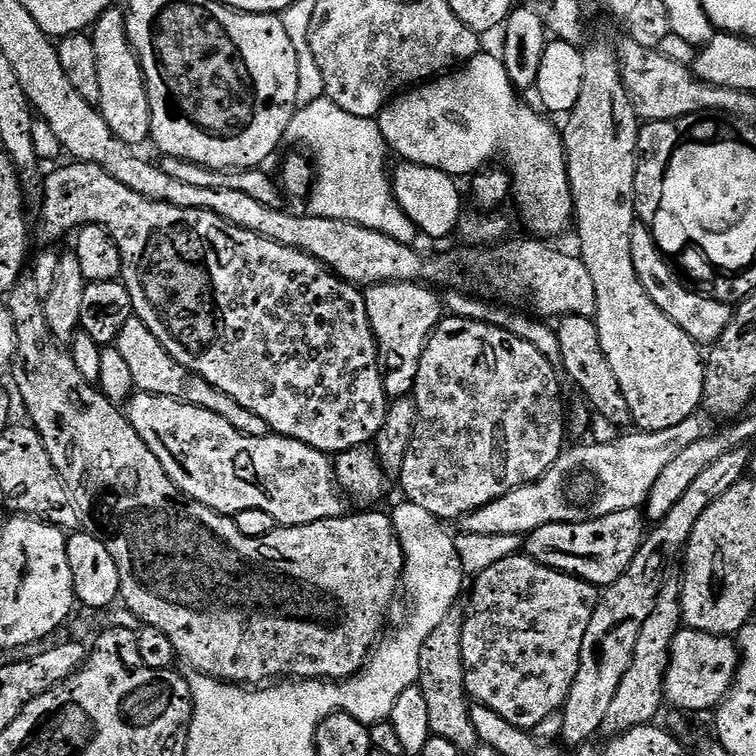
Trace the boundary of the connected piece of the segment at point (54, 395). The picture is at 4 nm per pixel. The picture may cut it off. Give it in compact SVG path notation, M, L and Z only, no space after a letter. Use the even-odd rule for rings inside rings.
M22 278L6 294L8 313L16 327L16 359L10 369L11 379L16 379L15 391L18 400L24 403L28 411L27 419L32 427L38 430L40 437L44 439L46 454L50 454L50 462L54 462L54 470L62 478L62 482L68 488L68 497L72 499L72 505L80 516L80 528L91 536L100 536L103 533L103 541L106 550L110 550L114 562L118 565L118 578L120 579L120 600L127 611L136 615L141 625L149 624L158 630L162 630L174 642L174 650L181 661L189 664L192 672L201 672L203 676L212 676L215 680L225 680L228 684L241 686L260 686L265 682L275 681L277 678L295 678L297 680L326 680L339 682L356 675L365 664L368 663L382 633L385 631L384 619L396 600L396 592L401 591L402 577L404 574L404 548L396 536L396 530L392 527L392 518L387 511L372 512L376 510L360 510L357 516L345 514L335 516L329 520L319 520L303 524L297 528L277 527L276 531L262 538L250 538L238 530L235 519L231 516L223 516L220 512L206 507L202 502L190 498L162 470L162 462L154 458L150 446L138 438L138 430L128 421L127 415L117 405L112 404L100 391L96 384L86 382L74 362L71 351L67 347L54 342L50 326L46 322L44 313L44 301L42 288L29 278ZM99 500L117 500L120 504L96 504Z

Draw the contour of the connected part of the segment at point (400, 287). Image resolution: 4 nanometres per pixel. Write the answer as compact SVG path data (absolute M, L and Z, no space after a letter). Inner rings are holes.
M419 282L415 284L373 284L364 292L366 314L370 318L372 333L376 339L376 353L380 356L380 367L384 373L384 389L389 401L402 400L412 395L412 387L418 374L418 362L422 350L432 337L432 331L440 325L442 319L442 300L435 296L431 287Z

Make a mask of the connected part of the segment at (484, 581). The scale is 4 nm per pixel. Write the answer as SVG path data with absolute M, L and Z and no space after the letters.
M515 554L510 557L503 558L500 562L496 562L494 565L490 566L489 569L482 570L474 576L474 579L470 584L470 592L472 588L472 601L469 602L468 608L466 607L466 615L464 617L464 625L462 626L462 666L464 667L464 685L468 691L469 697L477 704L484 704L490 710L494 710L494 714L502 714L502 718L506 718L506 722L512 723L513 726L518 726L519 728L532 729L534 726L538 726L538 722L543 722L544 719L550 718L550 714L561 711L563 709L566 698L570 694L570 690L574 686L574 678L578 674L578 658L582 654L582 638L586 634L586 626L590 626L590 618L594 618L594 610L596 609L596 604L600 601L600 592L598 591L597 585L586 582L582 578L577 576L571 576L565 572L556 572L550 566L545 564L540 564L537 560L532 559L531 556L527 554Z

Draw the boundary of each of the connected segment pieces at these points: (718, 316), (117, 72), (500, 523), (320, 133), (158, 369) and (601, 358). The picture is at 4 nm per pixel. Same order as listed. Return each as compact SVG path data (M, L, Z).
M638 222L632 228L630 254L634 258L634 270L638 270L638 282L642 282L642 286L654 302L654 306L658 306L658 310L662 310L662 314L666 314L666 318L670 318L682 330L686 330L686 334L690 334L690 338L697 344L701 346L715 344L726 330L733 309L721 300L714 300L707 294L693 290L687 283L679 284L672 277L673 265L662 255L657 237L654 232L652 236L651 230L644 225L644 222Z
M119 6L108 8L96 19L90 35L94 42L94 54L98 57L98 107L102 118L106 118L106 126L110 126L122 142L133 146L147 145L152 134L150 98L144 72L136 61L136 51L128 41L125 9Z
M704 414L691 416L685 422L667 430L646 432L634 430L619 435L606 444L586 442L567 447L542 478L533 484L523 484L510 494L469 512L463 517L463 531L468 534L516 535L538 530L538 526L574 524L592 521L626 509L639 509L649 490L662 474L668 462L694 442L709 435L711 419Z
M330 99L315 100L297 107L288 127L287 139L297 140L314 165L314 183L307 197L307 211L318 218L338 218L378 230L394 242L415 245L418 229L395 198L393 177L388 168L390 149L375 119L346 114Z
M135 318L128 320L126 326L122 326L122 334L118 334L114 346L118 350L118 354L122 354L139 391L149 392L155 396L183 398L189 404L197 404L200 408L217 412L219 416L226 418L226 422L230 422L230 426L234 426L247 436L269 435L268 424L262 422L262 418L258 418L258 414L246 410L246 406L238 406L238 402L234 402L234 398L222 394L222 390L210 386L210 382L206 382L200 376L191 376L177 360L170 358L170 354L162 346L162 342L158 342L158 338L154 338L154 334L150 334L150 330L142 321Z
M566 316L554 329L558 346L561 347L563 375L568 375L580 387L581 394L585 396L583 399L595 415L614 422L618 430L627 429L632 424L630 402L626 402L626 394L622 394L622 386L618 386L614 370L610 370L610 362L606 362L606 354L602 354L602 342L598 342L595 319L591 316Z

